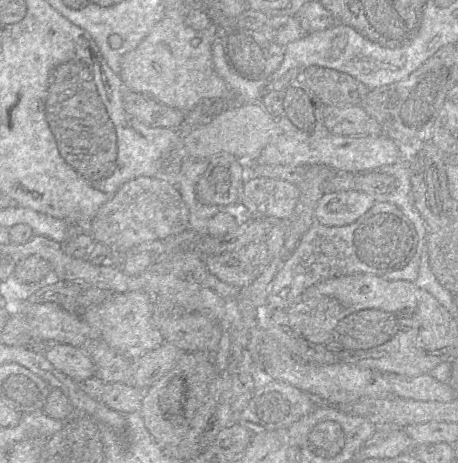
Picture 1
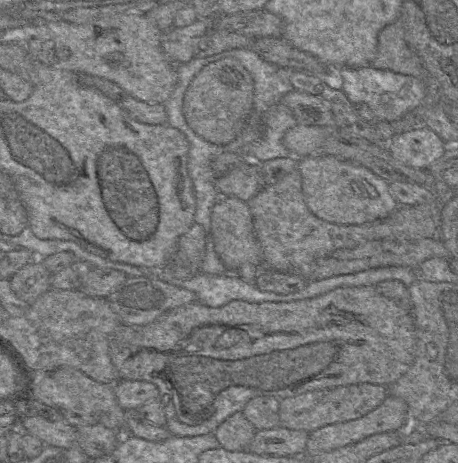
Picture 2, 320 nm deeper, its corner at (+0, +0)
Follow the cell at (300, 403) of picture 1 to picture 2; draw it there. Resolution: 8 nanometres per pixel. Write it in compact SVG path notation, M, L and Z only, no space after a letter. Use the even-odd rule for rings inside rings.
M357 384L306 392L280 400L280 427L313 432L321 427L356 420L378 408L387 398L385 386Z

